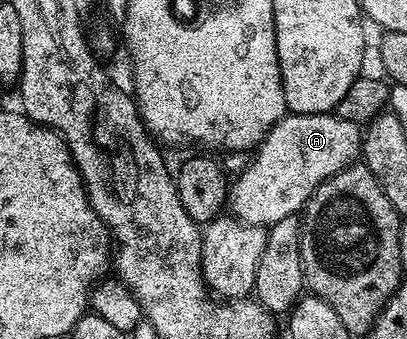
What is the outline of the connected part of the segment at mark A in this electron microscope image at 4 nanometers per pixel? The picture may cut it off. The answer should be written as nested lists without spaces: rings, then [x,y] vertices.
[[[287,114],[267,132],[267,136],[262,144],[258,145],[255,154],[255,161],[251,160],[238,173],[239,181],[236,184],[234,181],[233,208],[235,204],[235,211],[233,212],[238,219],[246,221],[247,224],[270,226],[281,222],[281,218],[302,213],[311,197],[326,180],[352,167],[360,159],[361,128],[360,125],[343,120],[334,114],[309,114],[308,116]]]

